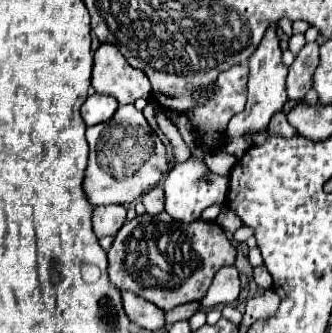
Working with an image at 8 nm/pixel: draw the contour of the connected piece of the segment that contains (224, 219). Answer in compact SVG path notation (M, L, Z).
M223 208L223 210L225 210L225 212L221 212L219 218L217 218L217 224L221 224L223 230L237 230L237 228L243 226L239 216L235 216L229 208Z

